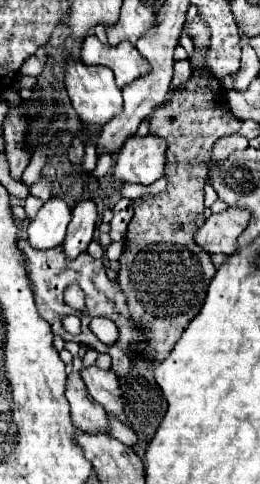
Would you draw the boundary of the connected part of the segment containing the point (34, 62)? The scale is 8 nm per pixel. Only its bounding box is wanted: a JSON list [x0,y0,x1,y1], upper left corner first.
[21,48,45,76]

